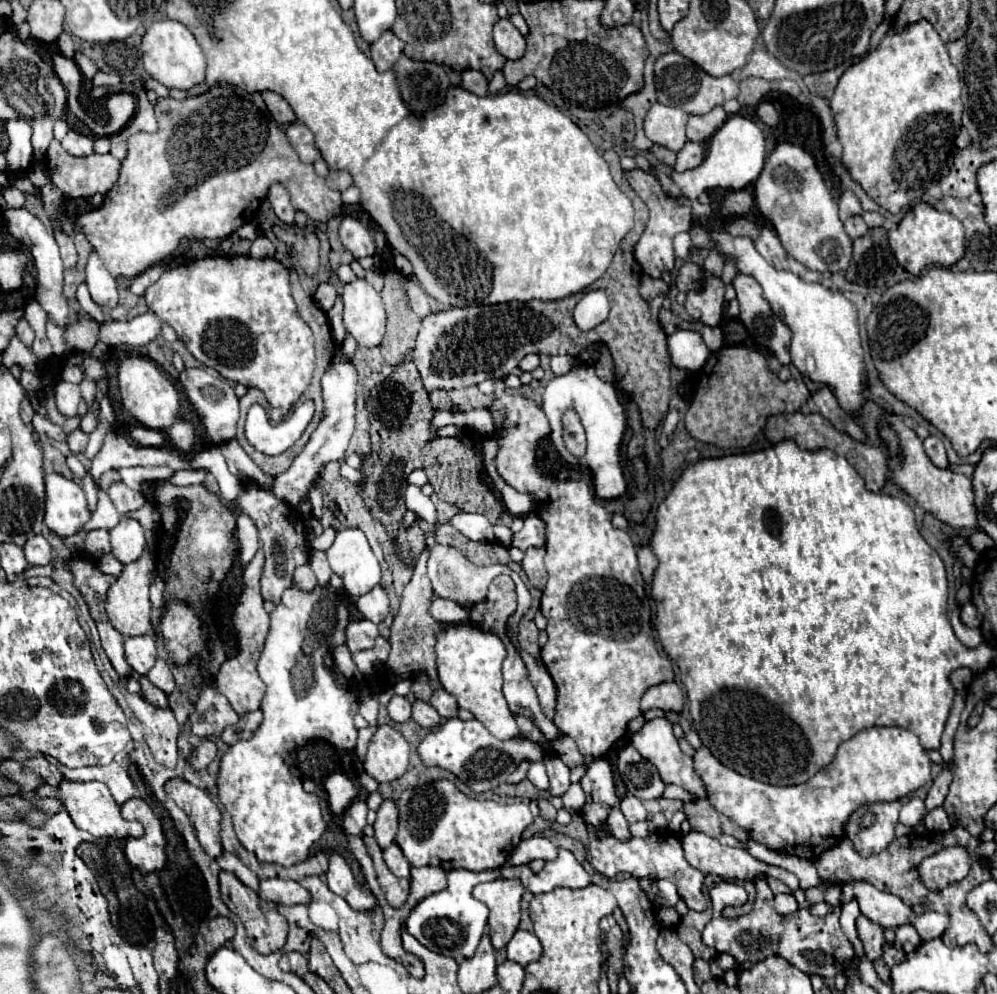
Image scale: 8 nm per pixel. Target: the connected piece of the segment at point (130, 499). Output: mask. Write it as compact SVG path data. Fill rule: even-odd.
M113 483L109 487L107 495L115 503L117 511L137 511L147 503L147 499L145 499L145 495L141 491L129 489L125 483Z

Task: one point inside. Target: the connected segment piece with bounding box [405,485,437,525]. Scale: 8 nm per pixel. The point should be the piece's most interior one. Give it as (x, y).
(416, 501)

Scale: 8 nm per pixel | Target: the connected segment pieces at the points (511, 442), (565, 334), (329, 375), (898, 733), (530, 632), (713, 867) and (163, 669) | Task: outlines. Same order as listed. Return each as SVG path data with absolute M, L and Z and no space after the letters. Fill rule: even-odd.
M503 381L495 383L493 393L495 399L491 401L489 411L493 415L495 429L505 431L503 435L495 435L495 441L499 443L497 473L515 491L525 491L533 495L533 513L545 523L545 569L549 579L543 589L541 613L547 619L549 639L541 649L541 659L557 687L557 707L553 723L563 733L571 735L571 739L577 743L579 751L585 757L585 767L577 767L571 771L571 781L579 781L585 775L587 763L593 757L601 757L615 741L619 741L627 733L629 721L641 713L641 695L655 685L673 681L675 673L671 661L663 659L655 647L655 639L651 633L651 607L645 595L645 583L637 567L637 553L633 553L631 537L625 531L613 527L613 515L593 497L585 481L559 481L551 475L543 475L535 467L539 441L549 437L551 431L549 421L541 411L541 405L537 405L525 395L507 393Z
M575 293L575 295L569 295L569 297L565 297L565 299L547 301L547 303L543 303L543 301L529 301L529 303L513 301L513 303L503 303L503 305L473 305L473 307L463 307L463 309L451 307L451 309L447 309L447 311L429 313L429 315L423 319L423 323L421 323L421 329L419 329L419 335L417 335L417 345L415 345L415 351L413 351L413 361L415 361L415 365L417 365L419 373L421 373L421 379L423 379L425 389L427 389L427 391L433 391L433 389L437 387L437 389L451 391L451 389L457 389L457 387L469 387L469 385L481 383L481 381L485 381L485 379L505 379L507 375L513 373L513 369L517 367L517 363L519 363L525 355L529 355L529 353L573 355L573 357L577 357L577 355L583 353L591 343L595 343L595 337L597 337L597 333L585 333L585 331L581 331L581 329L575 325L575 321L573 321L573 309L575 309L579 297L583 297L583 295L585 295L585 293L581 293L581 295Z
M335 351L325 375L321 377L321 387L323 387L323 419L319 423L319 427L313 431L307 447L301 451L301 455L295 457L293 465L275 477L275 485L273 485L273 495L277 499L281 499L283 503L297 507L301 497L305 495L305 491L309 489L311 481L317 477L317 473L335 459L343 459L345 457L345 449L349 445L351 433L353 433L353 425L355 425L355 389L357 389L357 369L355 365L343 357L341 351Z
M873 727L859 731L841 743L833 763L813 775L807 783L773 787L721 765L707 747L695 751L695 771L707 787L713 807L751 831L753 839L771 851L815 861L823 851L843 839L843 823L861 805L897 801L929 781L931 761L919 737L903 727Z
M529 585L529 591L533 595L533 605L529 609L529 613L521 619L521 625L519 625L519 645L521 649L529 651L533 657L539 659L539 645L537 645L537 637L539 637L539 631L535 627L535 613L539 609L539 599L541 599L541 591L533 589Z
M699 831L687 833L687 835L681 839L681 843L683 843L685 859L689 861L689 865L691 865L691 867L697 867L697 869L699 869L701 873L705 873L705 875L717 875L717 877L721 877L721 879L747 881L747 879L755 879L755 875L757 875L759 871L763 871L763 873L767 873L767 875L773 875L773 877L781 879L781 881L783 881L785 885L789 885L791 889L797 889L797 887L799 887L799 879L797 879L793 873L789 873L789 871L785 871L785 869L781 869L781 867L767 865L767 863L763 863L763 861L751 857L751 855L749 855L747 851L743 851L743 849L735 849L735 847L729 847L729 845L721 845L717 839L707 837L707 835L699 833Z
M161 657L157 659L155 667L147 673L147 677L149 677L149 681L151 681L155 687L159 687L165 695L171 695L171 691L175 689L175 679L173 679L173 673L171 673L169 665L167 665Z

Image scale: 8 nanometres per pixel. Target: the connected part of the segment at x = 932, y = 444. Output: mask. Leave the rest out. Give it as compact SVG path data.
M927 437L925 441L923 441L923 445L925 445L925 451L927 451L927 455L929 455L929 459L933 461L933 465L937 465L937 467L941 467L941 469L947 469L949 467L949 463L947 463L947 453L945 453L945 447L943 447L943 443L941 443L941 439L937 439L937 437Z

